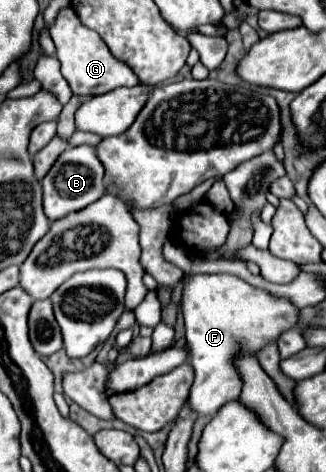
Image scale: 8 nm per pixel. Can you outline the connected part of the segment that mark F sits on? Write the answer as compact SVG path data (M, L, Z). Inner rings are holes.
M189 275L183 279L181 311L185 317L187 345L189 345L189 363L195 369L195 381L191 385L187 403L189 409L199 415L215 415L225 403L233 401L241 393L241 379L235 367L231 365L233 357L249 349L257 353L267 341L297 323L299 309L289 299L277 299L265 289L251 287L237 275Z

